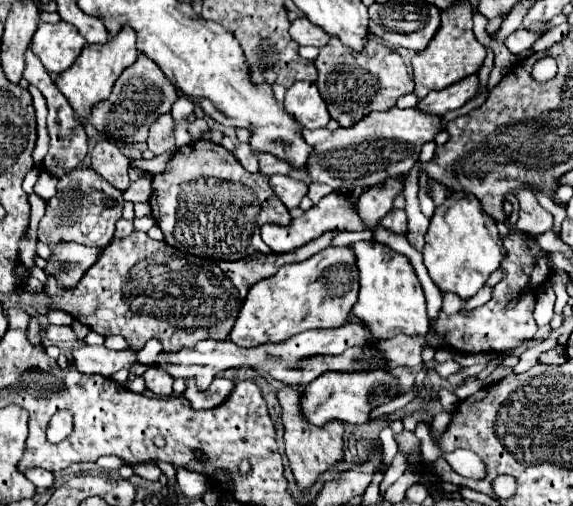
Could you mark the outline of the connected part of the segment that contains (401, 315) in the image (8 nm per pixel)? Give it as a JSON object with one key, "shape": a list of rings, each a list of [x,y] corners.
{"shape":[[[352,243],[360,269],[360,295],[352,313],[370,329],[374,339],[390,339],[398,333],[408,337],[426,335],[430,319],[426,315],[426,297],[406,255],[392,251],[382,243]]]}

